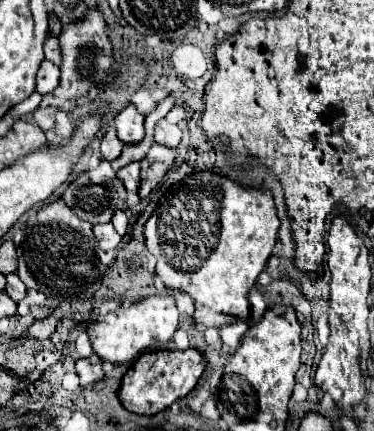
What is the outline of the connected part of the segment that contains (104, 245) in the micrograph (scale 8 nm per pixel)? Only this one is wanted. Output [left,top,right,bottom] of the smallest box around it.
[94,223,122,251]

